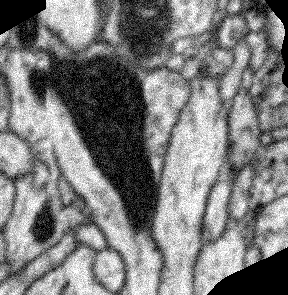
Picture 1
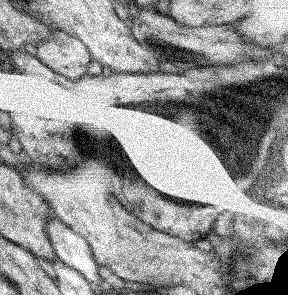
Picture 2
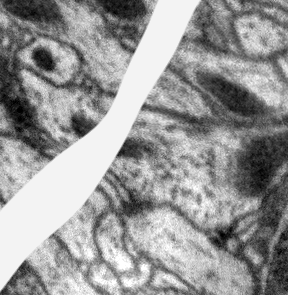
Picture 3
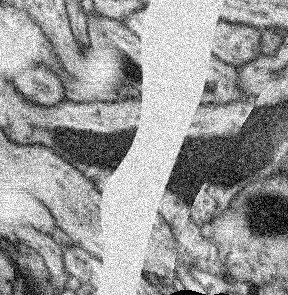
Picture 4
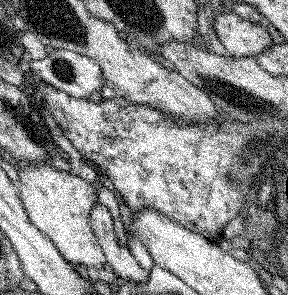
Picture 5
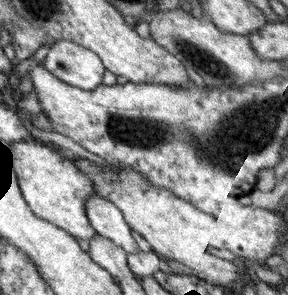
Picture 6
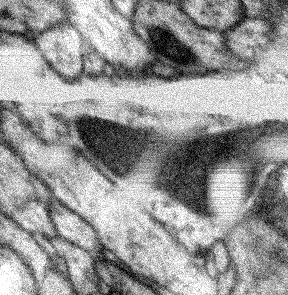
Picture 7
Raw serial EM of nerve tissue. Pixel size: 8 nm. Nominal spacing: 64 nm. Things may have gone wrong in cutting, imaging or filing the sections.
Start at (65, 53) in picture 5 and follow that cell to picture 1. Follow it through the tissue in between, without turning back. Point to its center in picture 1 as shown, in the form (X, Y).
(109, 264)

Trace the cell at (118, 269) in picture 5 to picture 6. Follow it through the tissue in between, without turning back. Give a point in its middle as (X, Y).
(106, 219)

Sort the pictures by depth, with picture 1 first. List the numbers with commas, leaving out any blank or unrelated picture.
1, 4, 7, 2, 6, 3, 5

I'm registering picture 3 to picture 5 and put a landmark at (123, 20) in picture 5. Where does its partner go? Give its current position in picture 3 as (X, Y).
(114, 18)

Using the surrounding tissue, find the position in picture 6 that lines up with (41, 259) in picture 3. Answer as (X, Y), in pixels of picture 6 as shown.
(36, 251)

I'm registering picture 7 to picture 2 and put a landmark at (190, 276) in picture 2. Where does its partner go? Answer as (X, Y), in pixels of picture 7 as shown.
(194, 294)

